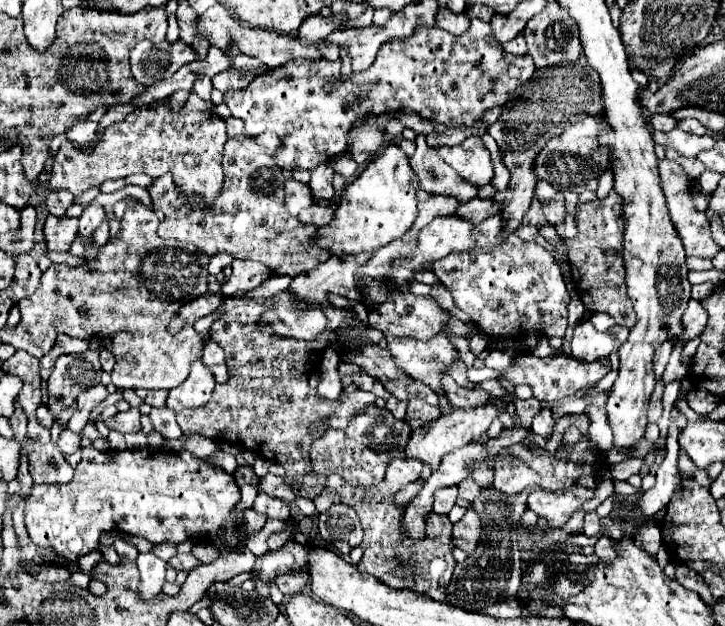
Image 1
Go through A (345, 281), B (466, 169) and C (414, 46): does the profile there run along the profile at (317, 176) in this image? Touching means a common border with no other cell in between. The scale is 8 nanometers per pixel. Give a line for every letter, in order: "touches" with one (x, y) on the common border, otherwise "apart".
A: apart
B: apart
C: touches (320, 164)

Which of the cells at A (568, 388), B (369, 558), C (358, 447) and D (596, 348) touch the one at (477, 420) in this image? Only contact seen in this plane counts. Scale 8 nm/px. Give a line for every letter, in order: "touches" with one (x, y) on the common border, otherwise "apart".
A: apart
B: touches (415, 459)
C: touches (407, 444)
D: apart

